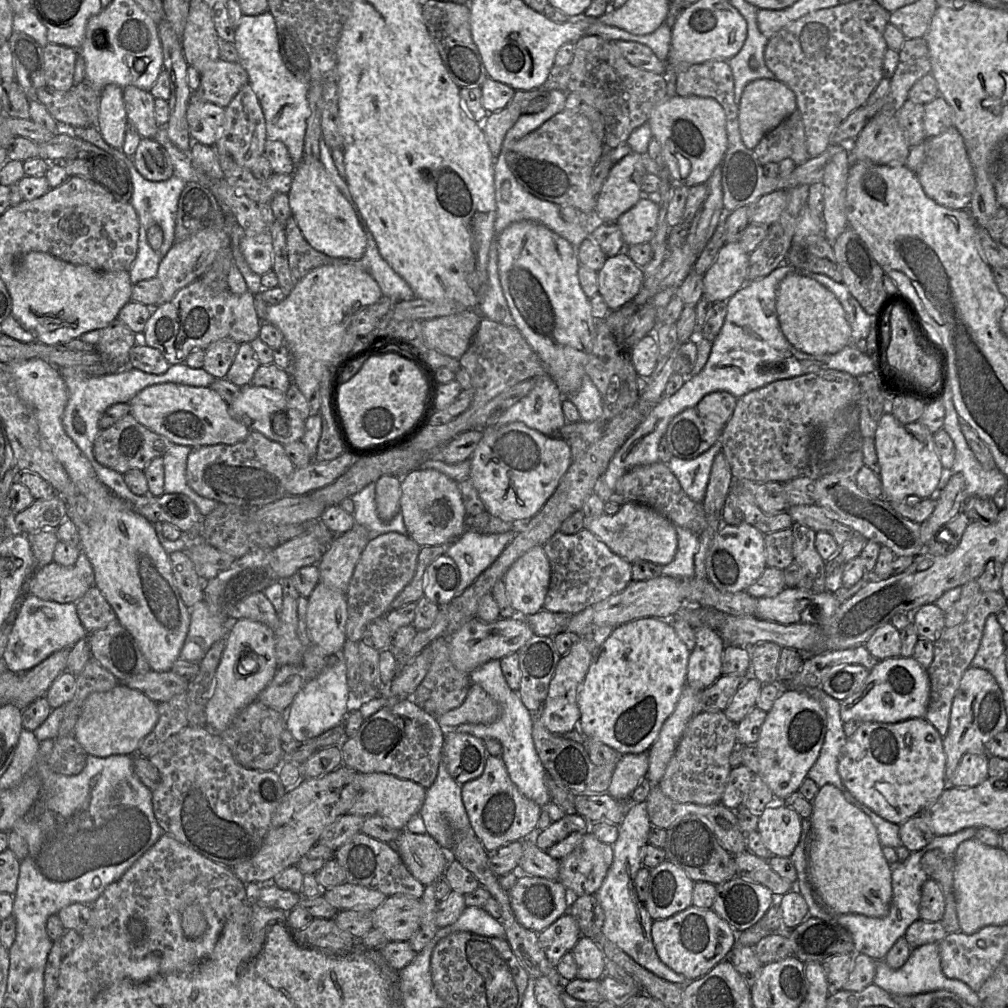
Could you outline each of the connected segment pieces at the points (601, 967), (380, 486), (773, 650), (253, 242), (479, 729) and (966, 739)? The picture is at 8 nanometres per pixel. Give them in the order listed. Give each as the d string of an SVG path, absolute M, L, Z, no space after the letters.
M581 936L571 953L577 966L577 978L600 980L605 975L604 953L595 939Z
M383 475L375 482L375 505L378 517L390 522L400 511L401 478Z
M764 641L748 648L751 654L750 675L763 685L777 683L777 668L783 647L774 642Z
M271 233L254 236L244 235L240 242L241 252L249 267L260 276L273 269L273 242Z
M490 660L469 673L472 684L480 685L500 706L500 718L492 724L461 724L454 730L471 734L482 740L496 739L502 745L501 759L512 782L523 796L542 809L551 802L546 784L546 771L537 754L532 737L533 713L521 701L518 693L507 684L499 660Z
M969 667L963 674L959 687L955 693L955 696L953 698L952 701L952 706L951 706L951 712L950 712L950 720L949 720L949 728L948 728L948 732L945 735L945 737L943 737L943 749L946 755L946 768L945 768L945 778L946 778L946 783L949 785L951 779L954 776L954 773L957 769L958 764L960 763L961 758L963 757L963 755L967 754L967 753L972 753L972 754L980 754L980 755L985 755L988 757L995 757L995 756L991 756L989 755L988 751L987 751L987 743L998 733L1005 731L1007 728L1007 714L1006 714L1006 710L1005 710L1005 705L1004 705L1004 700L1003 700L1003 695L1002 695L1002 691L1000 689L1000 687L998 686L995 678L993 677L993 675L988 672L985 669L982 668L975 668L975 667Z

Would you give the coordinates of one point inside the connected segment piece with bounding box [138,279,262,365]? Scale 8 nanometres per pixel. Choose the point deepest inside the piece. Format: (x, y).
(196, 317)

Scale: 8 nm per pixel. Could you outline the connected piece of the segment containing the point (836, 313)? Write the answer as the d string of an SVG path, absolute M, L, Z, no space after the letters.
M787 275L776 291L776 310L784 336L804 353L835 354L851 342L851 327L841 303L829 289L810 277Z

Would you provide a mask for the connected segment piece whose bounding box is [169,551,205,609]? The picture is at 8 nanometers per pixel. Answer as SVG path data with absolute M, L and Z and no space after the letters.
M174 551L169 554L174 582L183 603L190 609L203 600L205 580L194 570L191 560L185 551Z

